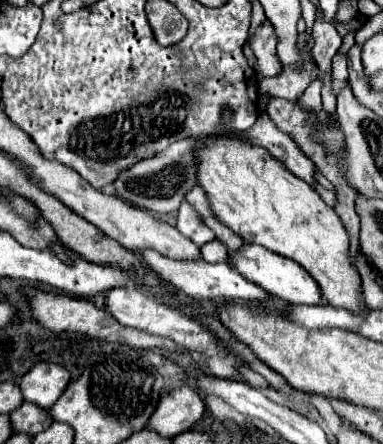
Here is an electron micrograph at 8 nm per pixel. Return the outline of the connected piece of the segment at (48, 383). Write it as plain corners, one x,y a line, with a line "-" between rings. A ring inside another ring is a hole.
38,362
20,380
20,390
26,402
36,402
42,408
50,408
66,390
70,382
70,372
62,364

